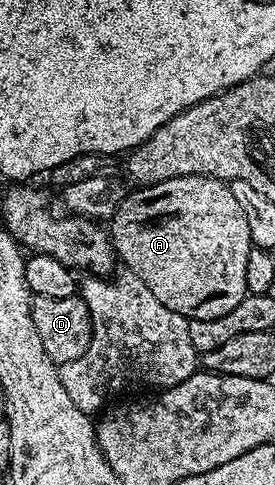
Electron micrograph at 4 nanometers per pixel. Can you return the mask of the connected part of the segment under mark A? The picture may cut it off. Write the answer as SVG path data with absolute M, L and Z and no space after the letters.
M187 174L177 178L167 178L161 182L156 182L153 186L142 186L125 193L124 199L120 202L120 207L114 212L110 220L110 237L112 248L116 251L116 257L121 263L125 262L127 269L136 275L154 296L166 308L178 312L184 318L189 320L214 320L218 316L226 316L226 312L232 311L237 304L242 304L242 300L248 294L246 288L246 260L250 257L250 252L254 249L252 237L250 236L250 224L246 224L246 215L242 213L242 208L238 205L238 199L235 198L234 192L230 192L228 182L218 179L209 178L206 174Z

